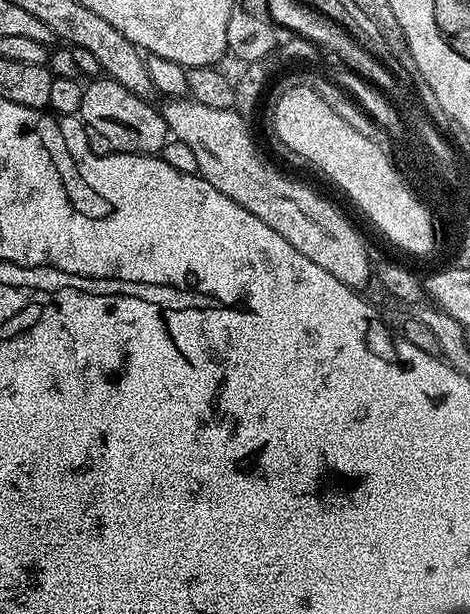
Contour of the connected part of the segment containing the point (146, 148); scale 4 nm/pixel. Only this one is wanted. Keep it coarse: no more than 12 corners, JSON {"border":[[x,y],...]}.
{"border":[[84,86],[78,117],[113,151],[156,156],[170,135],[147,97]]}

